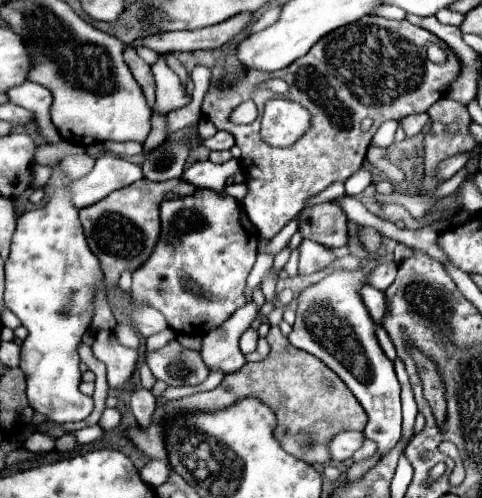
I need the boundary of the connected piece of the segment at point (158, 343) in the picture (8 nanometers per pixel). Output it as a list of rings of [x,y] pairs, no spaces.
[[[164,330],[162,334],[156,334],[156,336],[150,336],[150,338],[146,338],[146,352],[152,352],[152,350],[158,350],[158,348],[162,348],[170,338],[174,338],[176,334],[174,332],[170,332],[170,330]]]

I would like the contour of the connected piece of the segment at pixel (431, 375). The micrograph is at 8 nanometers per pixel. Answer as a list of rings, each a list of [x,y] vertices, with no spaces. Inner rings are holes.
[[[412,352],[416,366],[418,366],[418,374],[422,378],[424,384],[424,398],[428,400],[428,404],[434,410],[436,420],[442,424],[446,418],[446,400],[444,400],[444,386],[440,382],[440,376],[432,364],[432,360],[428,360],[426,356],[422,356],[420,352]]]

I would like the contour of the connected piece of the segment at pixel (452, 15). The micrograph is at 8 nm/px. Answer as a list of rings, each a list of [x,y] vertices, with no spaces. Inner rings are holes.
[[[448,8],[440,10],[440,12],[436,14],[436,18],[438,18],[440,22],[444,22],[444,24],[456,24],[456,26],[460,26],[460,22],[464,20],[464,16],[462,16],[460,12],[452,12],[452,10],[448,10]]]

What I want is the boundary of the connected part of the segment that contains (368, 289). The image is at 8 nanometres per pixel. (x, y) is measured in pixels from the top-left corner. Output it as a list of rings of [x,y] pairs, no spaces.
[[[366,284],[366,286],[362,286],[362,300],[366,304],[366,310],[370,310],[372,320],[376,324],[380,324],[384,314],[386,314],[386,298],[384,298],[384,294],[380,290],[372,288],[370,284]]]

